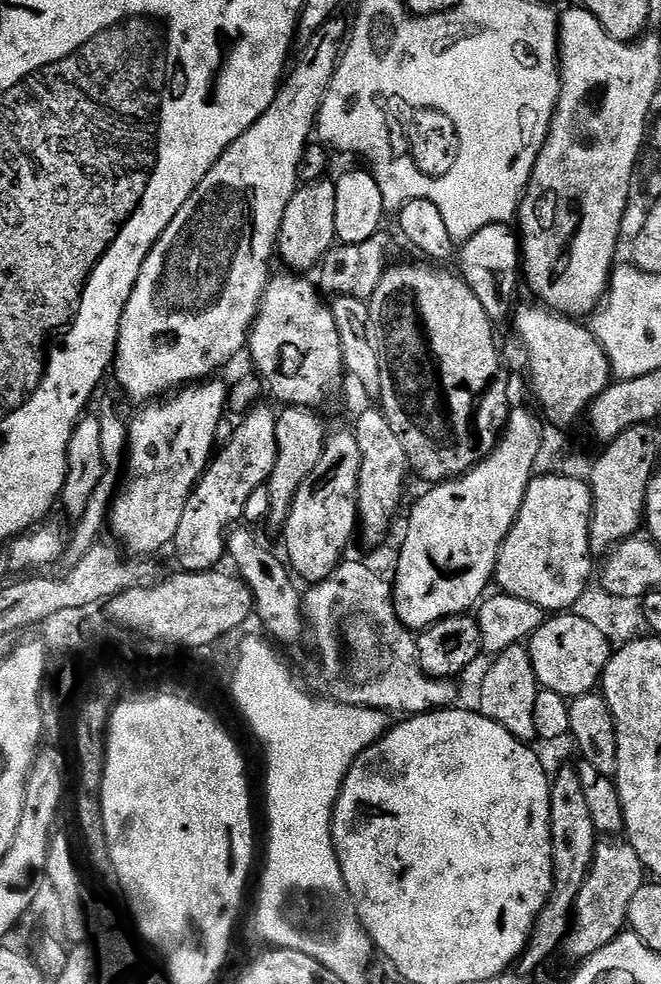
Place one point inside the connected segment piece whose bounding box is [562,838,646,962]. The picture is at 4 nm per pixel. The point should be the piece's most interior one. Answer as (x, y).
(601, 916)

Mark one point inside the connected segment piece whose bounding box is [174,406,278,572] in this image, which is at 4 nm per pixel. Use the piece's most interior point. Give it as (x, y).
(245, 464)

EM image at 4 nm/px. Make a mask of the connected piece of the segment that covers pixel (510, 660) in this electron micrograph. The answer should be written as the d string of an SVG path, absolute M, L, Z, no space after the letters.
M515 644L506 650L495 653L492 665L484 672L480 680L480 704L478 711L486 718L498 722L514 738L525 742L537 739L534 730L534 698L538 698L541 692L540 683L534 674L534 662L530 658L527 647L524 644Z

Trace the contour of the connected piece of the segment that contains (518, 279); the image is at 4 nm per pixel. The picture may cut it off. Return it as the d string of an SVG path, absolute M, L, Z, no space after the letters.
M508 224L482 226L478 234L463 241L458 248L460 268L458 275L474 290L482 310L494 322L507 321L517 307L516 291L522 288L522 244L515 231Z

